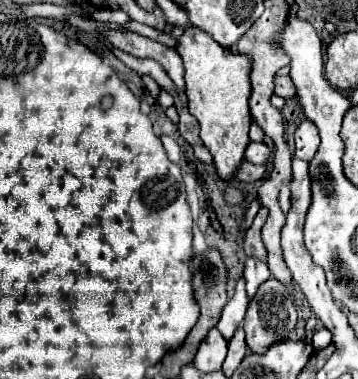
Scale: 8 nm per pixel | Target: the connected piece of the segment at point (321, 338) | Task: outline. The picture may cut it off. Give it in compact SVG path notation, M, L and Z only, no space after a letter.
M326 328L317 331L312 338L314 350L320 350L327 347L332 341L332 334Z

